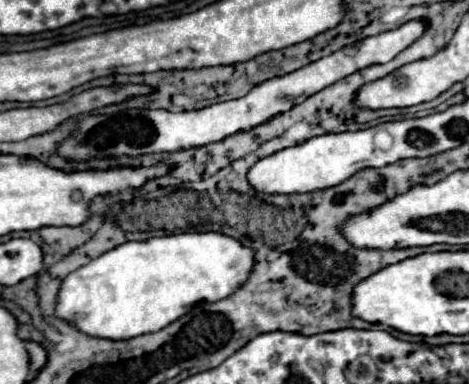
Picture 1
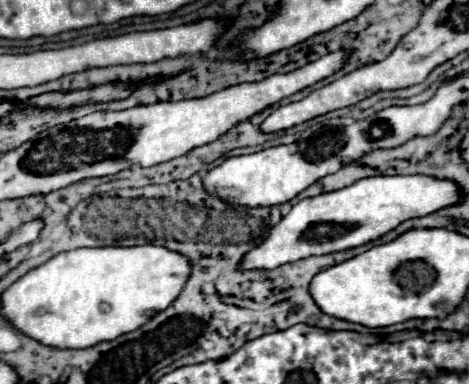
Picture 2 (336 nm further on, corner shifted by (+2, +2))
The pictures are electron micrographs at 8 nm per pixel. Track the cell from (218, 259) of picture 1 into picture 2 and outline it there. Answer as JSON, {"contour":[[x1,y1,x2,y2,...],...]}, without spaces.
{"contour":[[83,247,59,253,17,279,1,297,1,313,43,345,85,349,145,325,179,297,189,277,189,259,167,247]]}

